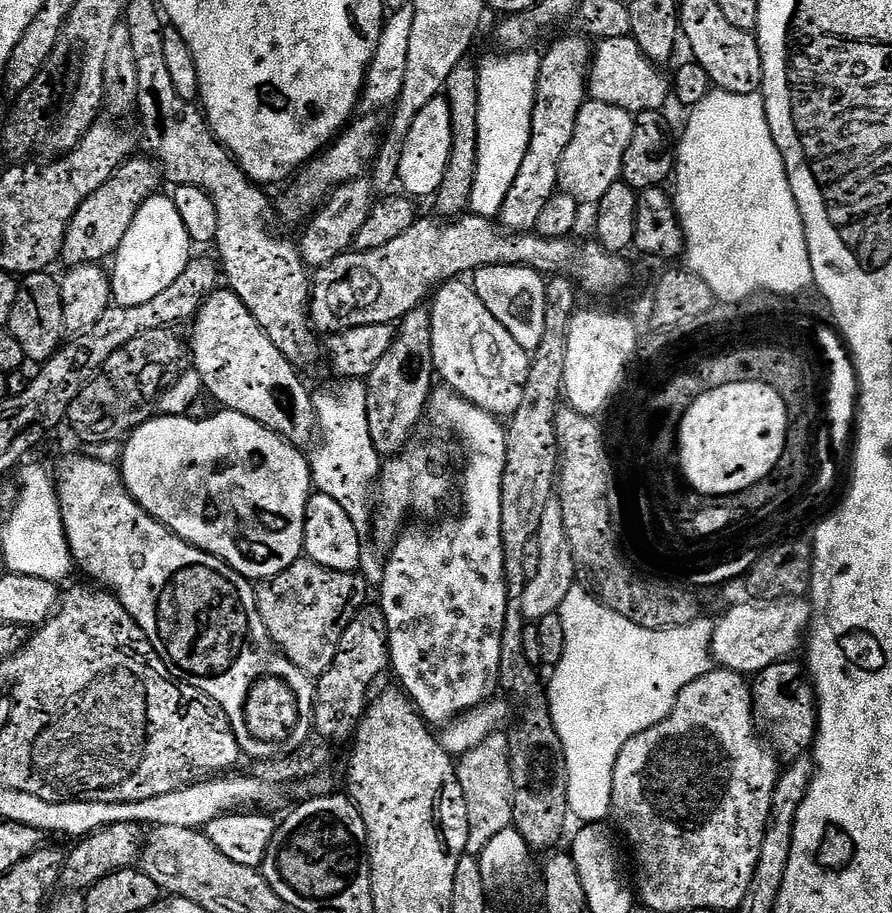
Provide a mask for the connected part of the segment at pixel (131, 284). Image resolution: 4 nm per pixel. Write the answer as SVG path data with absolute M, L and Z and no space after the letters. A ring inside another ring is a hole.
M153 194L137 211L137 216L126 232L122 244L115 252L114 263L110 268L110 283L115 303L121 309L136 309L144 305L152 305L154 301L163 297L170 290L170 286L178 282L194 257L194 245L190 234L186 230L186 222L182 222L182 214L178 214L176 200L167 200L164 194Z

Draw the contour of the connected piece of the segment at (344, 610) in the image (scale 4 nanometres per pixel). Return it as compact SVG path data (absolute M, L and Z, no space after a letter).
M309 563L307 567L304 569L301 567L299 571L292 574L297 574L297 576L289 575L283 581L285 584L281 592L272 588L276 586L261 587L256 594L256 605L262 614L262 622L266 626L268 637L272 639L272 643L280 655L284 656L299 672L303 672L305 677L319 678L326 670L330 670L340 645L344 643L344 637L349 626L356 619L361 609L365 607L364 584L360 580L355 581L355 577L343 573L328 572L317 564Z

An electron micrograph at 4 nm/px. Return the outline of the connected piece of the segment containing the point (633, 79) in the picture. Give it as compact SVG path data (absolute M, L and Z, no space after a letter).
M623 36L617 40L605 40L591 57L587 73L587 95L602 104L624 108L633 114L648 114L651 108L660 108L670 100L670 90L664 86L657 65L651 64L636 45L635 40Z

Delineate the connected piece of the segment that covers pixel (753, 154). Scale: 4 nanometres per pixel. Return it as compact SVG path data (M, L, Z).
M712 90L689 116L680 152L678 148L679 167L674 172L674 207L682 218L687 271L708 280L724 300L738 300L760 286L776 290L804 287L811 262L805 256L804 223L790 190L784 159L772 137L763 95Z

